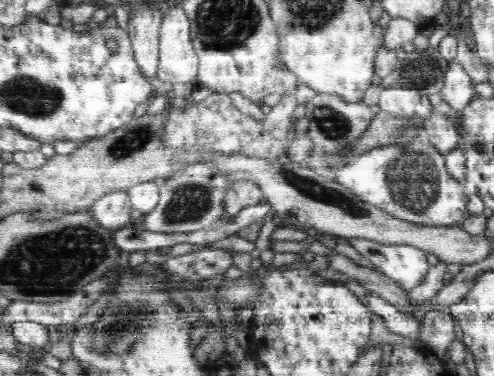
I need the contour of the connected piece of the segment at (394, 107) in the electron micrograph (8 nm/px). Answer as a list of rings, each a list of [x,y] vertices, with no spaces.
[[[400,86],[390,87],[380,94],[378,106],[394,117],[411,117],[421,111],[420,97],[416,90]]]

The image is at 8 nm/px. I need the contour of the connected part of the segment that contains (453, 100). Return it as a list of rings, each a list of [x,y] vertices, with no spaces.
[[[457,60],[448,62],[444,74],[444,86],[439,94],[454,110],[459,112],[466,108],[476,96],[475,84]]]

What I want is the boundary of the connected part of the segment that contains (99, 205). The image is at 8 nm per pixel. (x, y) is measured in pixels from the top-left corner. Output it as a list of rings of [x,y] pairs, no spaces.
[[[118,189],[99,198],[89,208],[89,212],[104,229],[114,231],[132,221],[130,218],[132,209],[132,201],[128,197],[128,190]]]

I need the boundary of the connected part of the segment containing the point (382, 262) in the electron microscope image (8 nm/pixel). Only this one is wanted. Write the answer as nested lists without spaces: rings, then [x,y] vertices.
[[[362,238],[347,242],[405,291],[417,287],[430,267],[426,253],[410,245],[380,244]]]

